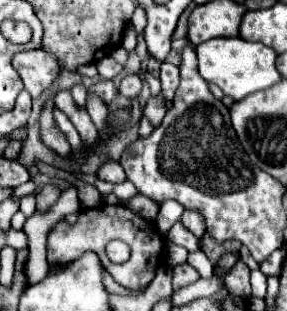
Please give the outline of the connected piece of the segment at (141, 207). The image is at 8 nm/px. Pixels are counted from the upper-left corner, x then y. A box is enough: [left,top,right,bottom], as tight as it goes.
[127,195,159,221]

